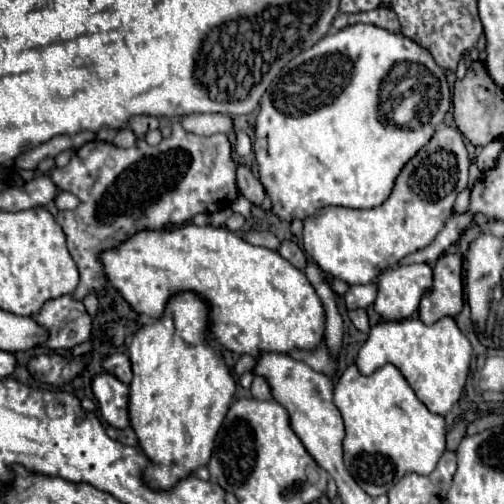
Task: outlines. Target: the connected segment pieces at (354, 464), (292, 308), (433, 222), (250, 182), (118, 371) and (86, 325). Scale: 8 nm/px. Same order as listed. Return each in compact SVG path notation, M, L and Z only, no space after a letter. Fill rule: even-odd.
M351 364L339 378L335 392L333 392L333 402L339 408L343 422L345 422L345 466L349 474L355 478L355 482L371 496L387 494L407 472L415 474L431 474L445 452L445 418L439 414L431 414L423 402L415 396L403 374L393 366L385 364L371 376L359 374L357 366Z
M183 224L175 226L173 230L141 230L129 238L125 246L101 254L101 262L105 266L109 284L117 288L143 318L159 318L165 310L165 302L175 292L193 290L203 296L211 310L211 338L239 356L261 356L263 352L289 354L295 348L315 350L325 338L325 308L305 274L289 260L281 258L279 252L253 246L227 228L199 228L195 224Z
M439 126L429 140L401 170L391 196L377 208L353 210L327 206L309 216L303 226L303 248L319 268L347 284L369 284L383 268L395 266L401 258L433 242L451 216L455 198L467 188L469 154L461 132Z
M241 162L239 168L237 168L237 188L239 188L239 194L245 196L249 202L261 204L261 200L263 200L263 186L253 176L253 170L251 170L249 162Z
M111 354L103 362L103 370L119 378L123 384L131 382L131 362L127 354Z
M69 294L47 300L43 308L33 314L33 320L47 332L47 340L41 346L49 350L69 350L91 338L93 320L83 302L77 302Z

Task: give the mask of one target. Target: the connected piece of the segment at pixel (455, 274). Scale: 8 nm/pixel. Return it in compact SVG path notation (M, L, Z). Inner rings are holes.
M445 254L437 260L437 282L435 288L429 290L423 298L421 298L421 306L419 306L419 318L425 324L433 324L443 316L451 316L455 318L461 308L463 308L463 266L461 266L461 256L459 254Z

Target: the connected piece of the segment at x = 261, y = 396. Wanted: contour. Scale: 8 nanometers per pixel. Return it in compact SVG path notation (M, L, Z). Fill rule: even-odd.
M255 376L255 378L253 378L251 394L253 394L253 398L257 398L257 400L273 400L271 388L269 388L269 384L267 384L267 380L265 380L263 376Z

